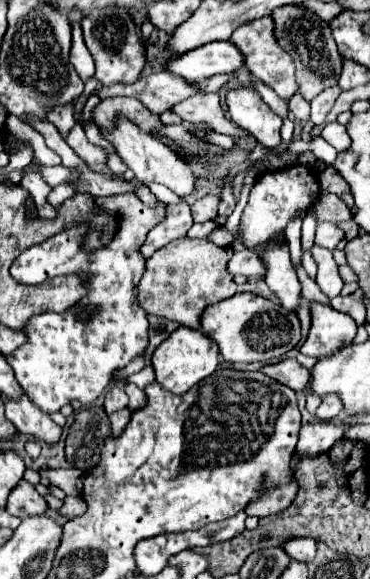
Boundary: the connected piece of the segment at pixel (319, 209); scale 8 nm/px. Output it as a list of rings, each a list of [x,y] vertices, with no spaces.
[[[322,193],[314,203],[314,215],[318,223],[342,223],[352,219],[352,209],[332,193]]]

